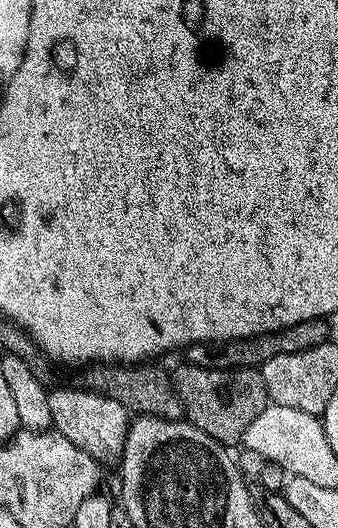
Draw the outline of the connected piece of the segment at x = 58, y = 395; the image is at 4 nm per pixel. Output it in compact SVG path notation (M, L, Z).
M80 388L80 390L52 389L49 397L53 412L53 426L58 433L73 440L77 448L81 448L96 460L118 463L122 459L129 427L127 407L107 394L98 394L97 391L86 388Z

